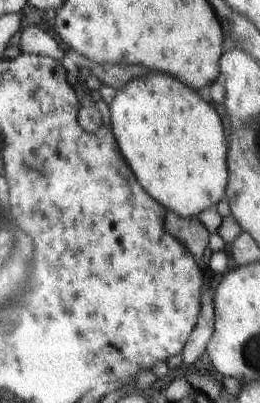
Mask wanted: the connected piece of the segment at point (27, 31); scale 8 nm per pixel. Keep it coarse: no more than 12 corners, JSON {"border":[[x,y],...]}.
{"border":[[25,27],[19,37],[21,54],[65,57],[47,31]]}

